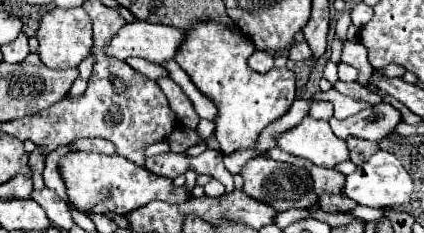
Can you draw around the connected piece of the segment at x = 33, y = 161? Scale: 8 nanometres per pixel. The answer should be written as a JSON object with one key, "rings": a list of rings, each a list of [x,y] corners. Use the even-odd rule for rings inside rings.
{"rings":[[[36,147],[34,153],[30,153],[30,157],[28,157],[28,167],[30,167],[30,173],[32,173],[34,187],[36,187],[36,189],[42,189],[42,187],[44,187],[44,181],[42,180],[44,159],[42,159],[42,151],[40,151],[38,147]]]}

